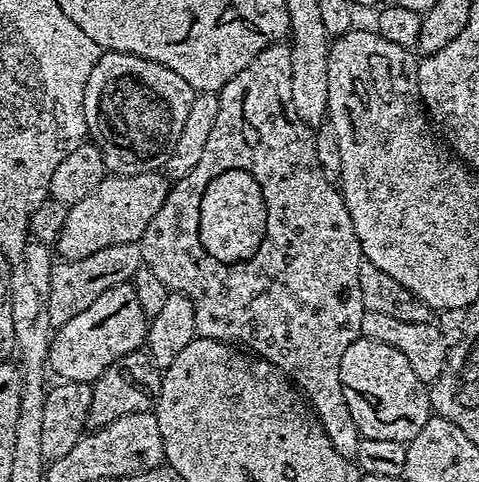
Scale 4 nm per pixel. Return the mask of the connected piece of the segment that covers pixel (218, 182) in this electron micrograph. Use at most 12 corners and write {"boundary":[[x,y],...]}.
{"boundary":[[291,45],[219,91],[139,245],[335,452],[363,255]]}

